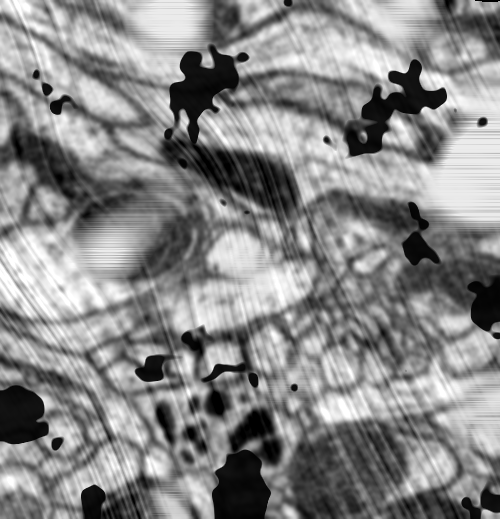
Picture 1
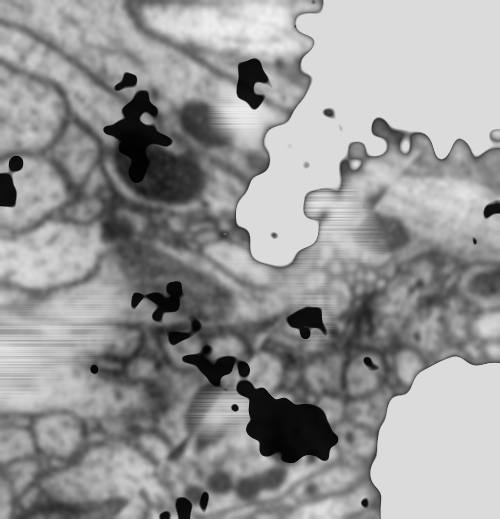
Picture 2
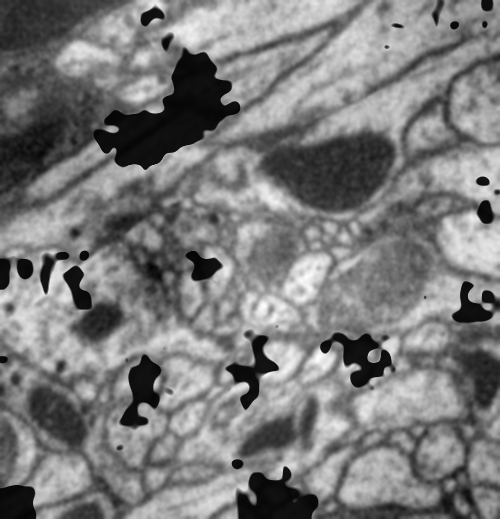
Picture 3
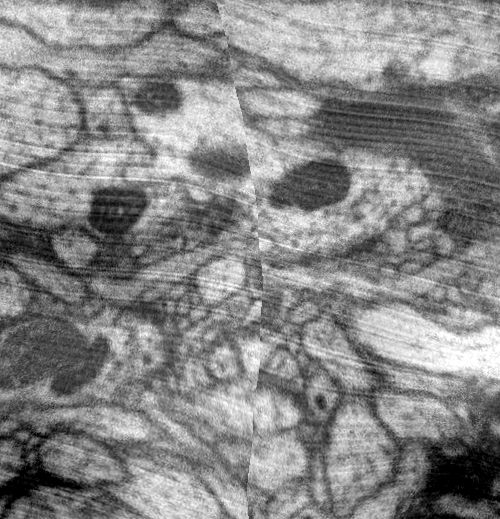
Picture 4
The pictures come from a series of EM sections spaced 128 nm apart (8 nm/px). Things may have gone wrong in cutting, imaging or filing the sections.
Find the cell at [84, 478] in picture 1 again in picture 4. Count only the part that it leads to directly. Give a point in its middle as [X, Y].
[174, 500]

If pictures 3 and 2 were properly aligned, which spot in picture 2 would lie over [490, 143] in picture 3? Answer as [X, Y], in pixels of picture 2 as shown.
[34, 158]

